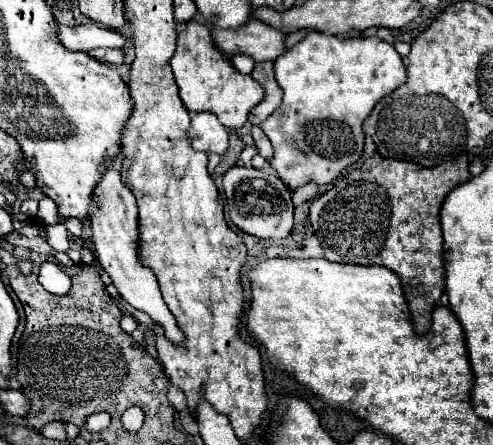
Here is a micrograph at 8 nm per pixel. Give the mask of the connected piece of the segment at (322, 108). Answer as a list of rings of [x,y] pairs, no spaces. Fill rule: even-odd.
[[[311,31],[305,35],[303,41],[299,41],[293,49],[285,51],[283,55],[279,55],[275,59],[275,79],[279,83],[279,87],[283,89],[283,101],[281,105],[261,123],[261,129],[263,133],[269,137],[271,145],[273,145],[273,159],[271,159],[271,167],[277,171],[277,175],[281,177],[281,181],[287,185],[287,187],[301,187],[305,183],[315,183],[315,185],[327,185],[333,181],[333,177],[337,177],[343,167],[349,167],[353,165],[361,153],[363,153],[363,139],[365,139],[365,133],[361,129],[361,121],[365,121],[371,113],[371,109],[377,105],[377,101],[389,93],[393,93],[399,85],[403,85],[405,81],[405,65],[403,65],[403,59],[399,57],[399,53],[395,51],[393,45],[389,45],[387,41],[381,41],[377,37],[335,37],[335,35],[323,35],[319,31]]]

